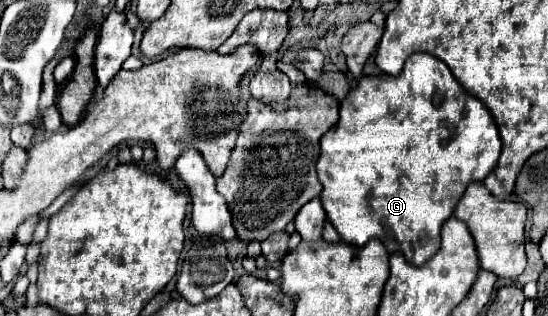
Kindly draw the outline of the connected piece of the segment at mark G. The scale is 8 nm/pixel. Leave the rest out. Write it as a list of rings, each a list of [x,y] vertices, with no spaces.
[[[414,53],[406,61],[402,73],[396,75],[396,77],[390,77],[390,75],[362,77],[358,81],[358,85],[350,91],[350,95],[340,103],[340,119],[338,119],[332,135],[324,135],[320,139],[320,145],[322,145],[322,151],[320,151],[320,157],[318,157],[318,163],[316,163],[318,179],[324,187],[322,193],[320,193],[320,201],[322,201],[322,207],[328,215],[328,221],[334,225],[340,239],[350,243],[350,245],[360,247],[366,241],[378,237],[386,245],[388,253],[402,253],[406,257],[406,261],[412,263],[412,265],[424,265],[438,251],[438,247],[440,247],[440,227],[452,215],[458,199],[466,191],[466,185],[470,181],[482,181],[488,175],[488,171],[494,169],[494,165],[500,157],[500,151],[502,151],[502,143],[500,143],[496,123],[494,123],[490,111],[486,109],[486,105],[480,103],[480,99],[472,97],[470,93],[466,93],[462,89],[462,85],[456,81],[456,77],[446,67],[446,63],[442,63],[440,59],[436,59],[434,55],[428,55],[428,53]]]

